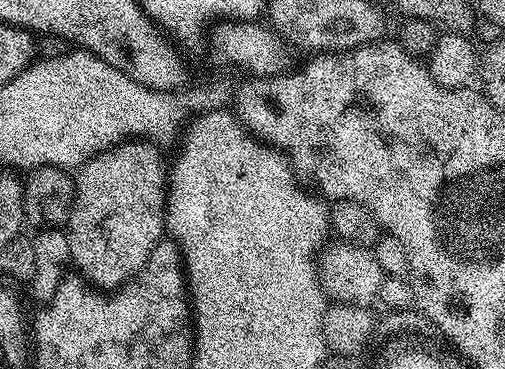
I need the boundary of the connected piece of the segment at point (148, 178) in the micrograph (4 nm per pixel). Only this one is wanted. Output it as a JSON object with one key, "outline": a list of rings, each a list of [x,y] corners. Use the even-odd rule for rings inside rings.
{"outline":[[[134,139],[121,142],[119,145],[113,146],[111,149],[105,150],[103,153],[97,154],[90,158],[78,170],[77,176],[74,178],[75,183],[75,202],[71,204],[71,216],[67,218],[65,232],[71,248],[71,260],[74,268],[78,270],[84,281],[89,285],[94,285],[100,291],[114,291],[122,287],[127,281],[135,276],[137,271],[141,271],[141,267],[145,267],[145,263],[149,259],[149,255],[153,251],[153,247],[158,241],[164,240],[165,237],[165,214],[167,212],[167,178],[169,176],[168,166],[163,165],[163,157],[160,146],[149,140]]]}

